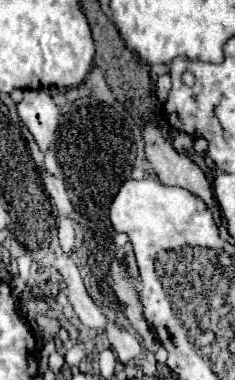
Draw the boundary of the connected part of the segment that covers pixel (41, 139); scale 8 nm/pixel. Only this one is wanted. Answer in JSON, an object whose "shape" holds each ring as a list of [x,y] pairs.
{"shape":[[[48,88],[24,92],[22,102],[18,104],[18,116],[36,138],[40,150],[46,154],[54,144],[60,124],[60,108],[50,96]]]}

